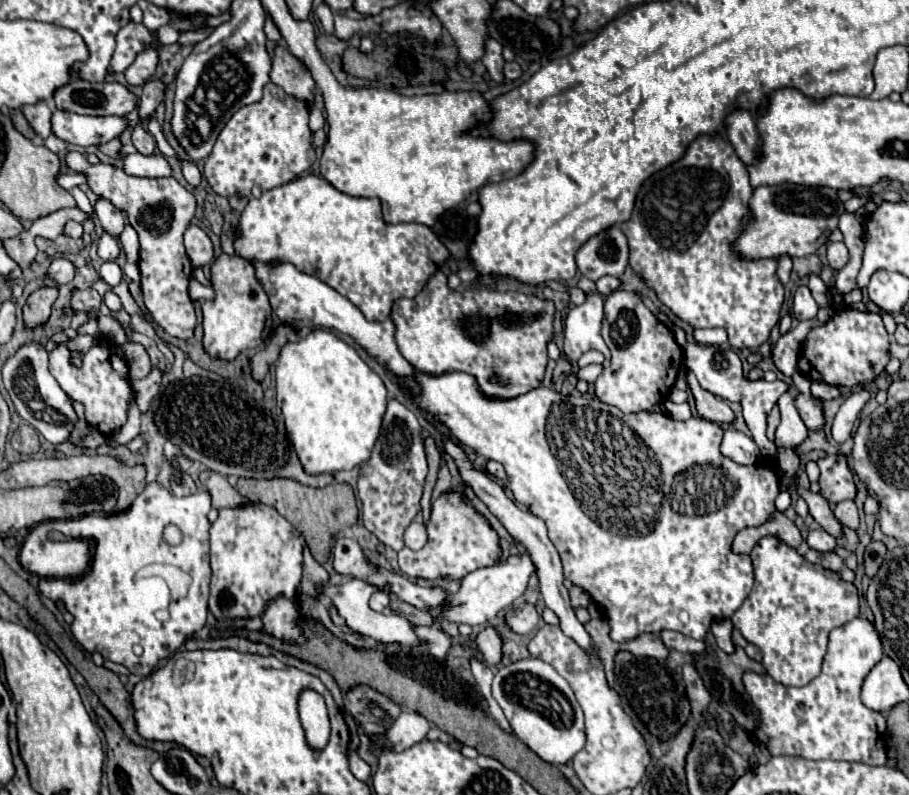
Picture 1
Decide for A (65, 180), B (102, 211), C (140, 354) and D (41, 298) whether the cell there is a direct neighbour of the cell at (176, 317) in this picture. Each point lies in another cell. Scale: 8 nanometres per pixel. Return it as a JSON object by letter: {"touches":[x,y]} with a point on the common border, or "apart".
{"A":{"touches":[85,175]},"B":{"touches":[115,207]},"C":"apart","D":"apart"}

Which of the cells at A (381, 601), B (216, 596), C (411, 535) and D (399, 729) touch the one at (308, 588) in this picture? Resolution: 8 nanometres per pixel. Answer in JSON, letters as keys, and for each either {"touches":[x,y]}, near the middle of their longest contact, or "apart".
{"A":"apart","B":{"touches":[303,569]},"C":"apart","D":"apart"}

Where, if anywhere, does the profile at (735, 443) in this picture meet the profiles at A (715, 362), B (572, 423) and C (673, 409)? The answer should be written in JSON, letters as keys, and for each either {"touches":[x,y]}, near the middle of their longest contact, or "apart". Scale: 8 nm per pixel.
{"A":{"touches":[757,447]},"B":{"touches":[730,457]},"C":"apart"}

